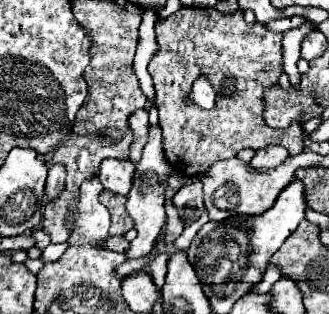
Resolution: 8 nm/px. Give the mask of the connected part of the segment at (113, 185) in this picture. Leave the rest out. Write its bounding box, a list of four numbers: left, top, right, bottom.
[98,159,136,195]

